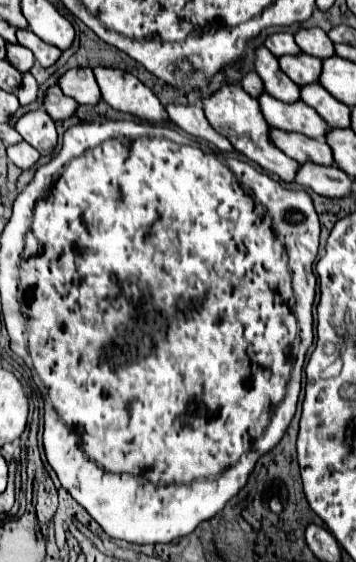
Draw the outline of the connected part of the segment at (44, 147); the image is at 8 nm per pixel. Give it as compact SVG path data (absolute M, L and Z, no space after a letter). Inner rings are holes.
M28 111L16 123L16 131L24 137L26 143L34 145L40 155L50 155L58 143L56 127L52 117L46 111Z

